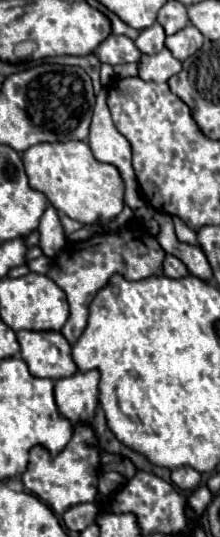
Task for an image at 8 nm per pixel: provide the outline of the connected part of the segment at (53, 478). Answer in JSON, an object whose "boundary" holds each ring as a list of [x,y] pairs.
{"boundary":[[[77,425],[69,445],[57,457],[45,459],[45,449],[33,447],[29,455],[29,467],[25,471],[25,487],[45,501],[57,515],[63,515],[69,507],[79,503],[93,503],[97,497],[97,473],[101,469],[99,451],[91,447],[95,443],[95,431],[91,427]]]}

